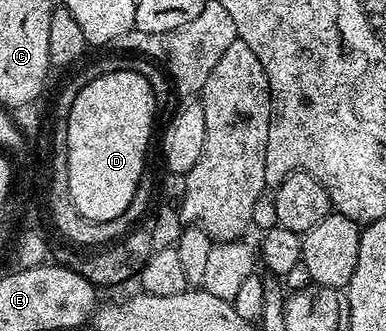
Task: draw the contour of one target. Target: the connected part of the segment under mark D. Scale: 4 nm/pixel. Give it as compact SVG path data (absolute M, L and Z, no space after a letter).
M119 71L105 73L104 76L97 77L93 81L89 81L84 88L75 91L75 99L72 101L72 107L69 109L67 127L68 137L65 140L67 149L67 180L69 181L69 197L71 198L71 205L75 207L77 213L81 217L87 218L90 223L100 223L101 221L113 221L114 219L122 220L123 214L126 211L132 210L135 194L139 178L145 173L143 162L147 159L147 146L151 143L151 126L155 123L155 105L157 106L157 98L155 96L155 89L151 87L149 81L137 72Z

